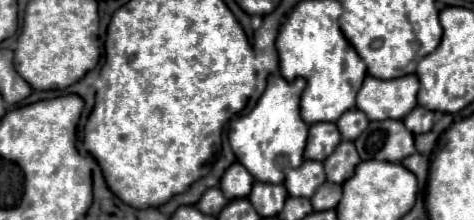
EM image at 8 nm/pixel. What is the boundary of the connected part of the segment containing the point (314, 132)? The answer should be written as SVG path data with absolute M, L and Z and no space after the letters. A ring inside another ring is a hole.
M317 122L309 126L309 138L305 148L305 158L309 160L325 160L335 146L339 144L341 136L333 122Z

